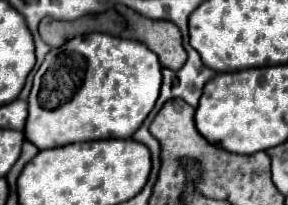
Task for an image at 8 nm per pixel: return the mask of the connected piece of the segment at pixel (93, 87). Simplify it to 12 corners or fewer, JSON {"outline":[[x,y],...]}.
{"outline":[[89,33],[35,73],[39,149],[131,137],[155,107],[157,55]]}

